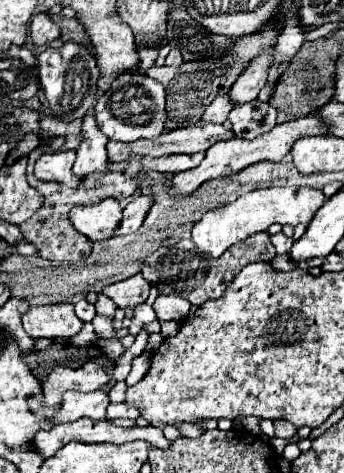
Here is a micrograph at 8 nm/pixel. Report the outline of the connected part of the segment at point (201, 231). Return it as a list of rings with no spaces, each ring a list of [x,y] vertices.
[[[271,187],[271,189],[259,189],[251,191],[243,197],[239,197],[235,203],[229,203],[225,207],[217,207],[207,211],[191,229],[191,241],[195,247],[207,255],[213,255],[213,259],[221,257],[231,245],[245,241],[249,235],[267,231],[269,225],[309,225],[317,209],[325,203],[323,191],[309,189],[309,187]]]

